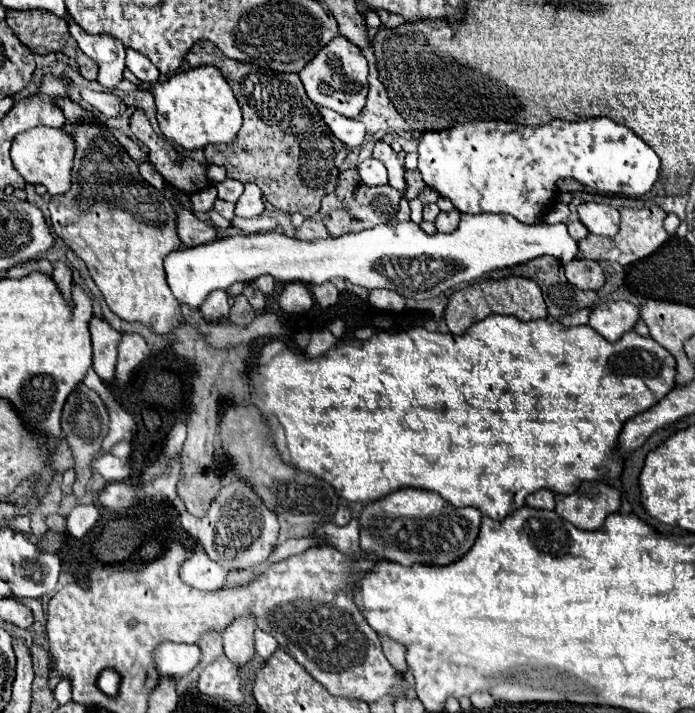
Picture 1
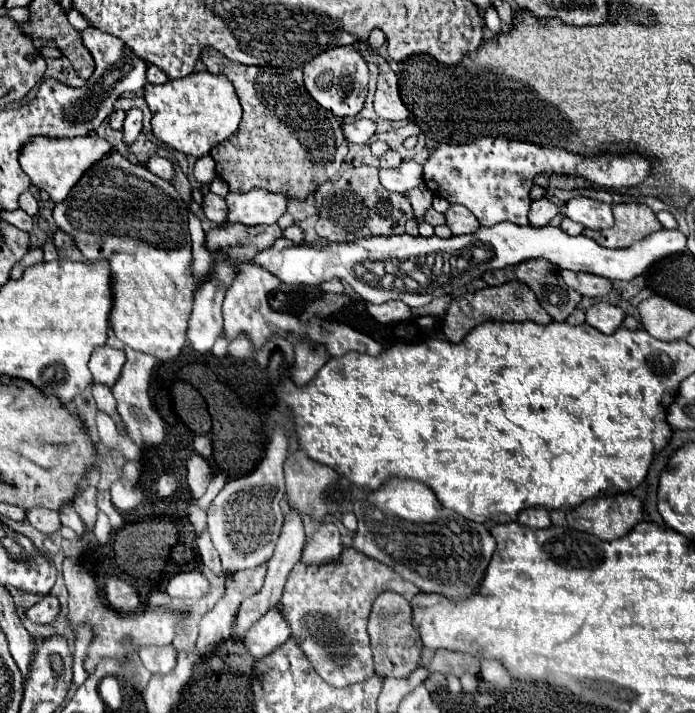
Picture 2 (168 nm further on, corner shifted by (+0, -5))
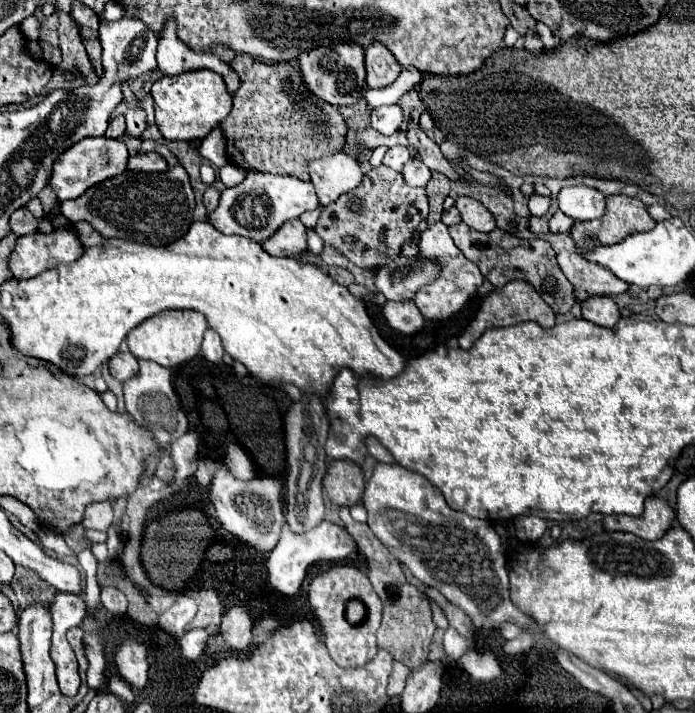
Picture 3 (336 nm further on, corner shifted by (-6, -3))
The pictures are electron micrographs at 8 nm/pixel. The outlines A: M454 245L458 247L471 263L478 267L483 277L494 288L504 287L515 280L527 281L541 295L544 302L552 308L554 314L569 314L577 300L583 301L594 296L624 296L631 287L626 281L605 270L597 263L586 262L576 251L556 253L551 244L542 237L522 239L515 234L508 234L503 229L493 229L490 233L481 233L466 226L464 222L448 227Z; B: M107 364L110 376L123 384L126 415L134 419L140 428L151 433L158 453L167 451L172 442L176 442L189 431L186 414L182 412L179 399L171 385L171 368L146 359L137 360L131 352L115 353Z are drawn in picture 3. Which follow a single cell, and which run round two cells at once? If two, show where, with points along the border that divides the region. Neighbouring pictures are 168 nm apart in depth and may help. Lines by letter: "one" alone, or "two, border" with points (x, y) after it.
A: two, border (558, 261), (557, 263), (563, 275), (573, 287), (573, 293), (577, 299)
B: two, border (138, 360), (137, 372), (123, 384)

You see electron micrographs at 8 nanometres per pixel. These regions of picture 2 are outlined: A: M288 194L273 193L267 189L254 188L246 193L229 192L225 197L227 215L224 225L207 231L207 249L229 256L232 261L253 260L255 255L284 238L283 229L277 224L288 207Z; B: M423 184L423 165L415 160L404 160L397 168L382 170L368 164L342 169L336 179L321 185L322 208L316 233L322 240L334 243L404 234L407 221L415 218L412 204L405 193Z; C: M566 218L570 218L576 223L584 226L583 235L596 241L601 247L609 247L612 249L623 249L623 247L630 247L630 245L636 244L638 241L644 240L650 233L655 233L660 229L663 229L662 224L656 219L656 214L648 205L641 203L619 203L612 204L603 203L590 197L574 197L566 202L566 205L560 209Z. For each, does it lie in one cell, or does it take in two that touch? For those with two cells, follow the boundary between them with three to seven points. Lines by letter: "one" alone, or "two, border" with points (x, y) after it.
A: two, border (276, 223), (256, 224), (254, 226), (247, 226), (241, 223), (224, 225)
B: two, border (379, 170), (379, 182), (382, 185), (389, 190), (404, 194)
C: two, border (611, 206), (613, 222), (610, 227), (602, 229), (585, 228)

